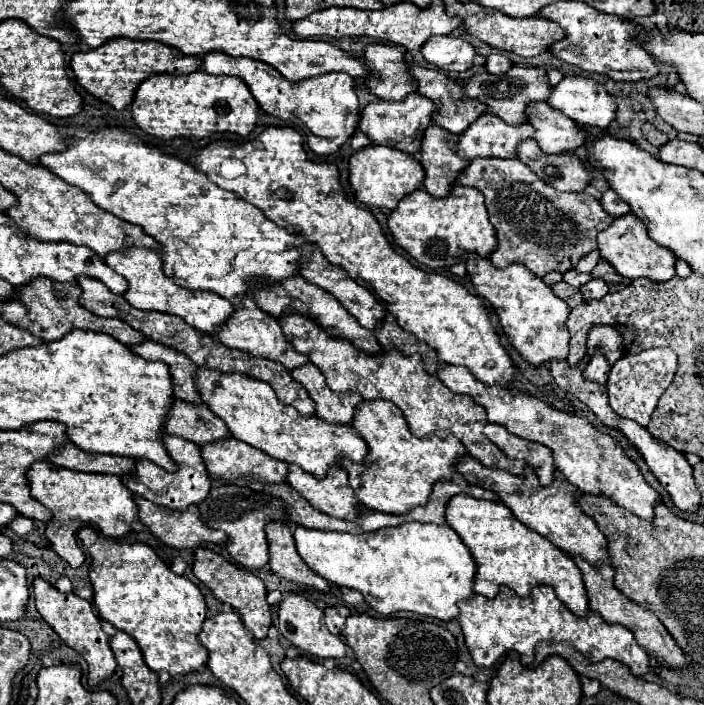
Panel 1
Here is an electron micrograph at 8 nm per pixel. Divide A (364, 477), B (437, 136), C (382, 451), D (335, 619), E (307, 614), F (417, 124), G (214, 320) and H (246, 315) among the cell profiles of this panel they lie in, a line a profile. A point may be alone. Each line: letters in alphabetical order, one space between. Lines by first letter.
A C
B
D
E
F
G
H

